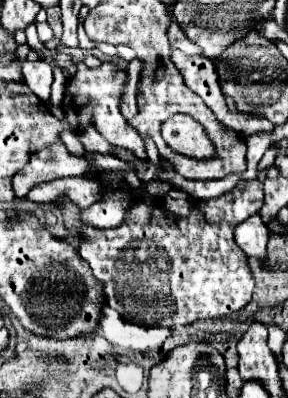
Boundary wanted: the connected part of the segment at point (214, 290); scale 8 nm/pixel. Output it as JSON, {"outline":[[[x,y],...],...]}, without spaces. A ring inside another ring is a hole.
{"outline":[[[256,179],[246,181],[244,189],[236,185],[220,197],[198,201],[186,217],[166,213],[166,209],[156,201],[148,205],[144,199],[136,199],[126,211],[122,225],[116,229],[98,229],[82,223],[82,209],[78,205],[66,197],[56,199],[56,203],[60,203],[58,211],[62,213],[64,227],[76,229],[82,239],[78,253],[90,267],[108,267],[108,271],[112,271],[112,267],[120,263],[120,255],[124,255],[124,259],[148,259],[148,247],[168,255],[168,287],[172,291],[172,315],[168,315],[170,329],[190,325],[198,319],[228,317],[250,303],[254,277],[248,267],[248,257],[240,247],[236,247],[232,231],[238,223],[258,213],[262,201],[262,183]],[[170,221],[174,221],[174,227]]]}

